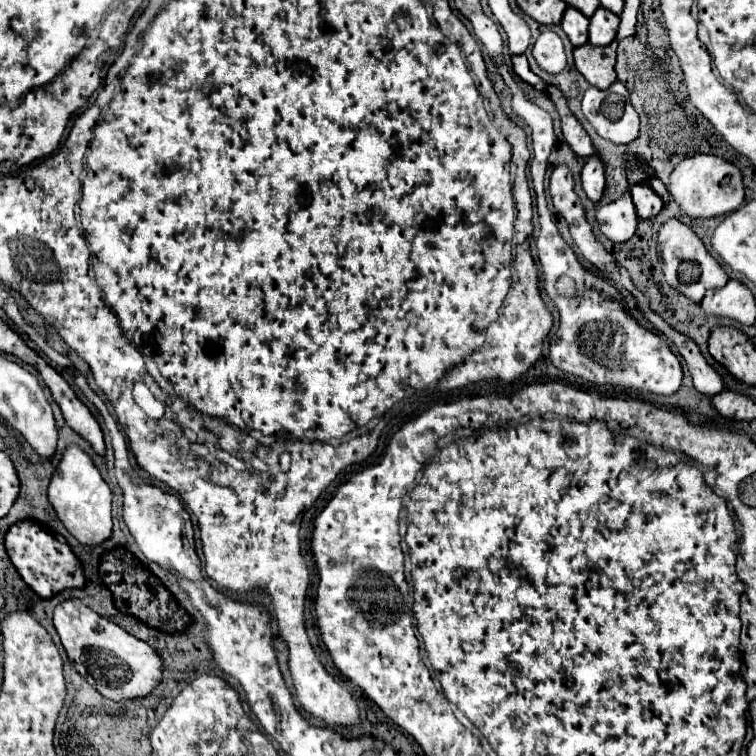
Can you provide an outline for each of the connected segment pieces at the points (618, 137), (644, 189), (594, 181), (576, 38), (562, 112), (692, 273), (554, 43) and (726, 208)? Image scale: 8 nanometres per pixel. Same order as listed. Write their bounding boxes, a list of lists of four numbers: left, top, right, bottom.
[[583,82,639,144],[631,184,663,220],[581,156,603,204],[561,6,589,46],[555,102,597,158],[657,218,727,304],[533,30,567,74],[669,154,745,220]]

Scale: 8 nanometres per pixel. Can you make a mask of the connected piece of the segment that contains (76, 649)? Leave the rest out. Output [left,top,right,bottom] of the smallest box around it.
[53,598,161,702]

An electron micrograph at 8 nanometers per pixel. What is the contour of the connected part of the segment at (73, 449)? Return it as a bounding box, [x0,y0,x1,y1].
[47,444,111,546]

